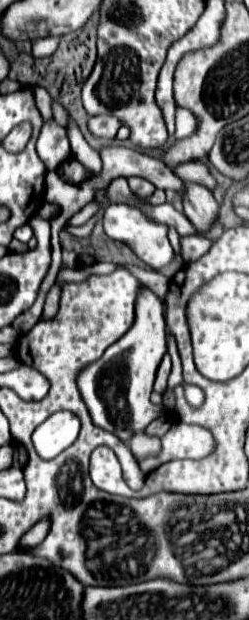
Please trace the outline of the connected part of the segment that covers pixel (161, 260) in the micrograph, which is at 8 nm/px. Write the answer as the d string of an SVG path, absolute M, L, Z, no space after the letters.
M111 204L103 216L103 228L109 238L127 244L137 254L137 258L151 268L161 268L165 266L165 262L171 262L173 258L173 248L167 240L167 226L153 222L137 208L131 208L127 204Z

